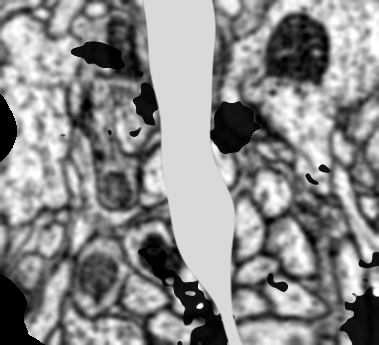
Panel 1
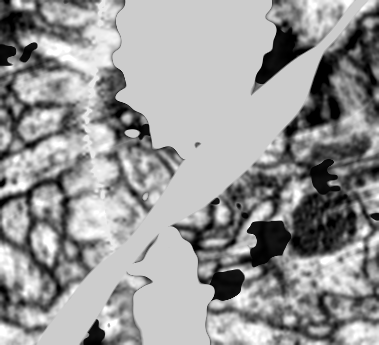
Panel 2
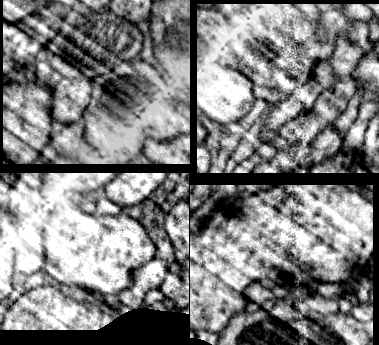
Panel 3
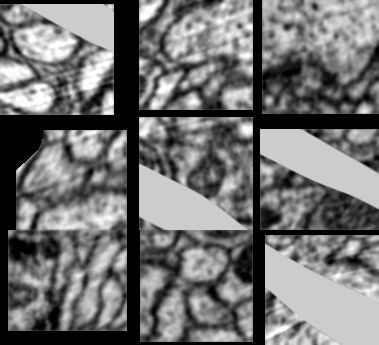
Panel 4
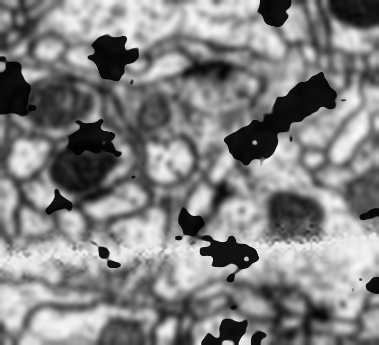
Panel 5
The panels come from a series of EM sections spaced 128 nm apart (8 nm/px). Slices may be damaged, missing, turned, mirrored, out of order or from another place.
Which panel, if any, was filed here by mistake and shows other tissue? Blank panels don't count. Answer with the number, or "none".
none

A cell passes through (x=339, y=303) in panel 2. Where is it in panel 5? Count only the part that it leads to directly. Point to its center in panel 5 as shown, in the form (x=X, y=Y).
(x=378, y=322)

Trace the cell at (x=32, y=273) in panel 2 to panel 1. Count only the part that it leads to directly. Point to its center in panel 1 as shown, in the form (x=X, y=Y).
(x=267, y=344)

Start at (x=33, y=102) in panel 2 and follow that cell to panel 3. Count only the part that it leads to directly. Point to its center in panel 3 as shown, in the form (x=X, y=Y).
(x=90, y=44)

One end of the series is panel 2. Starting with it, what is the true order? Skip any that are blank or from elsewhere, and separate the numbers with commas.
2, 1, 5, 4, 3

